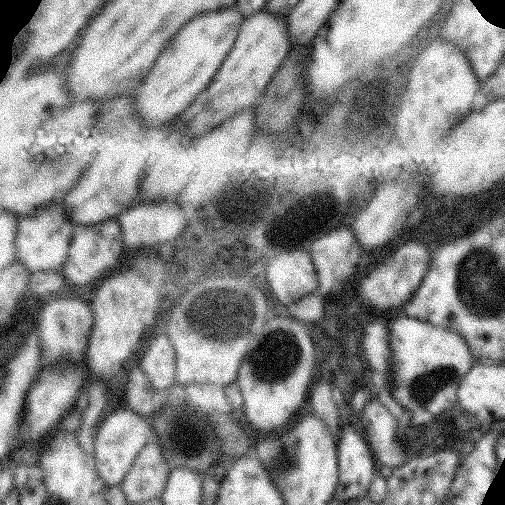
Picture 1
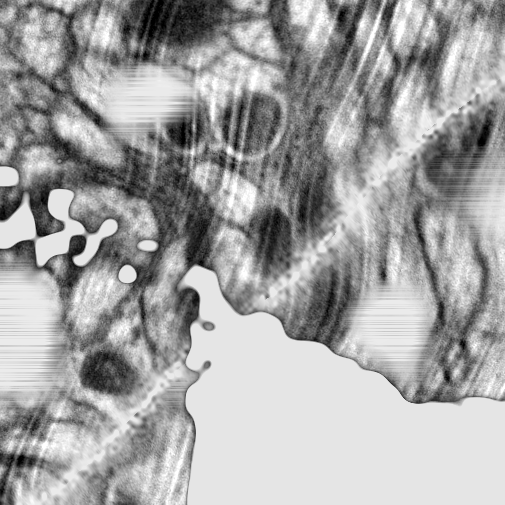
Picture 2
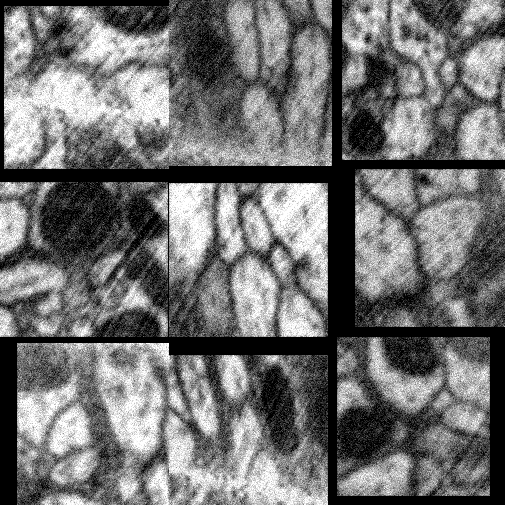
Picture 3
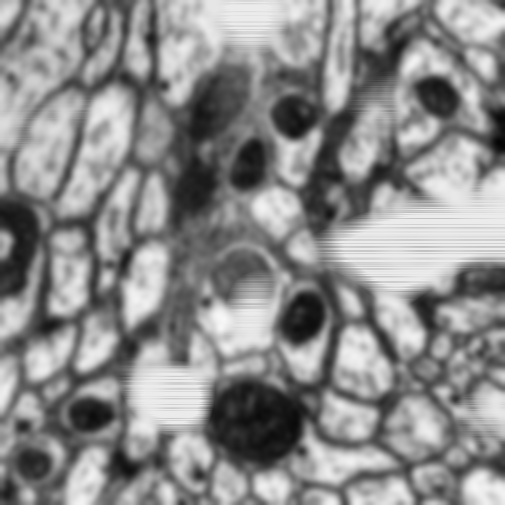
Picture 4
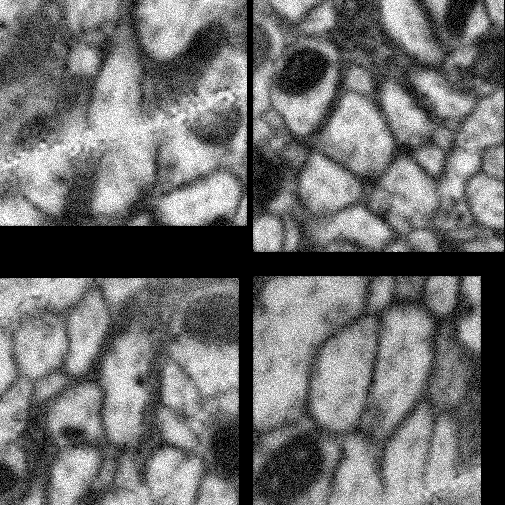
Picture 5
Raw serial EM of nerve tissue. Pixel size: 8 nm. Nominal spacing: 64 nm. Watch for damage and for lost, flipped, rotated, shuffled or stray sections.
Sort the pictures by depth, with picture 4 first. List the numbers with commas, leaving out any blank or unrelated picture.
4, 2, 5, 1, 3

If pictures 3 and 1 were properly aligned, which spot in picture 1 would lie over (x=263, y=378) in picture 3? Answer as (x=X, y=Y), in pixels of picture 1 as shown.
(x=339, y=213)

